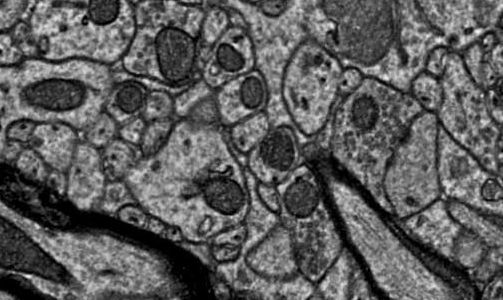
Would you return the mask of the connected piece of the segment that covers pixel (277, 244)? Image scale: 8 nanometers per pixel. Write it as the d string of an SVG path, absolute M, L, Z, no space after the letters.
M277 225L246 257L247 265L267 278L289 279L299 272L291 233Z

